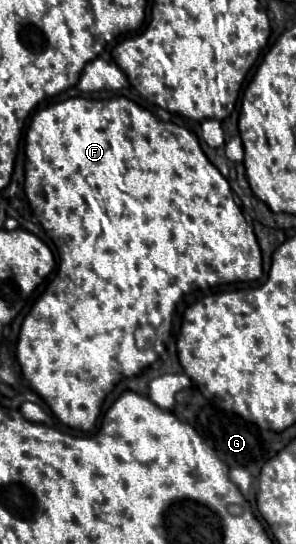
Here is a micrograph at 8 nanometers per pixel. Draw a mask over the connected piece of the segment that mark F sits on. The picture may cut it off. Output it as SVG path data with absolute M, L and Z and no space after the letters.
M72 97L66 101L50 103L42 109L38 109L32 115L32 121L26 131L26 197L30 207L34 209L40 225L56 243L58 249L58 271L52 279L52 283L46 285L44 293L38 297L30 313L24 317L18 345L16 345L16 357L22 367L24 379L30 383L30 387L48 403L52 413L68 427L90 431L96 425L96 419L100 415L100 407L104 397L112 391L112 387L124 379L138 375L144 367L148 367L158 355L154 349L140 351L136 347L134 331L138 325L152 325L156 329L158 337L170 337L170 325L172 315L176 311L176 305L180 299L196 289L208 291L220 283L234 283L234 281L256 281L262 277L262 255L256 241L256 235L252 227L246 223L240 207L234 203L234 193L228 185L228 181L222 177L222 173L208 161L204 151L200 149L198 137L190 133L188 129L174 125L170 121L160 121L156 115L152 115L148 109L142 109L134 101L126 97L112 97L104 101L96 99L84 99L84 97Z

